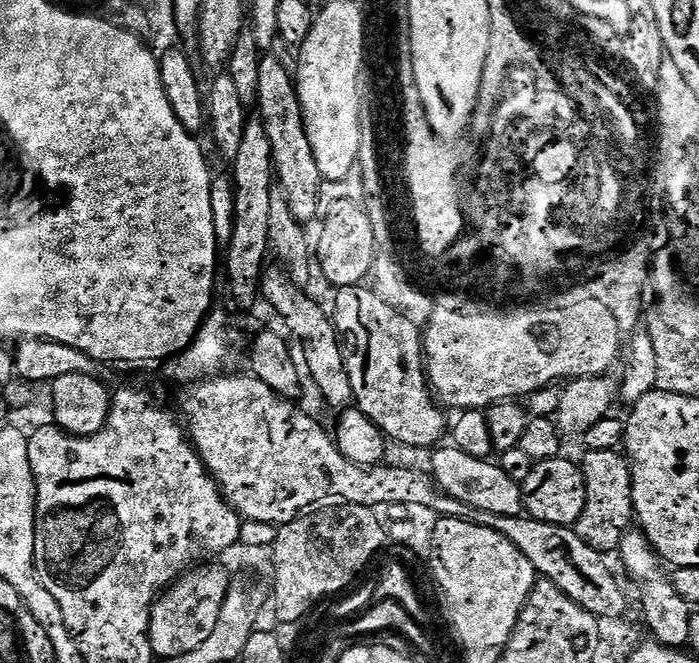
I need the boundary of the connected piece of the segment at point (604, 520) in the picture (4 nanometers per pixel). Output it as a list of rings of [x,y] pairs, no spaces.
[[[592,450],[584,452],[582,471],[586,482],[586,506],[574,525],[579,534],[601,554],[615,553],[624,536],[634,524],[632,511],[632,465],[619,451]]]

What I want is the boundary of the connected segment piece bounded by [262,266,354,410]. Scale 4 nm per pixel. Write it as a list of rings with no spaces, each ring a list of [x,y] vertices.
[[[265,267],[262,277],[262,296],[268,300],[277,317],[284,319],[284,324],[293,332],[295,339],[306,350],[306,366],[310,366],[308,380],[320,391],[320,396],[335,410],[343,410],[353,403],[354,397],[350,378],[346,374],[344,352],[340,348],[340,338],[336,334],[333,317],[323,312],[310,297],[304,293],[305,289],[297,284],[283,267]]]

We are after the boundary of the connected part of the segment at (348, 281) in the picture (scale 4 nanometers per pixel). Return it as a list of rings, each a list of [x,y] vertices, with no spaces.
[[[350,200],[334,201],[325,218],[320,238],[316,241],[316,262],[325,278],[336,288],[363,283],[373,271],[376,252],[373,225],[361,205]]]

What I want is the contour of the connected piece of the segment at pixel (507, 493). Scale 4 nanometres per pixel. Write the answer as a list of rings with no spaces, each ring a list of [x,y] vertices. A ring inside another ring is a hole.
[[[440,446],[431,453],[430,475],[440,489],[460,502],[466,502],[478,510],[486,510],[499,516],[519,516],[525,511],[524,494],[519,479],[515,480],[508,472],[503,472],[492,460],[470,458],[455,446]]]

